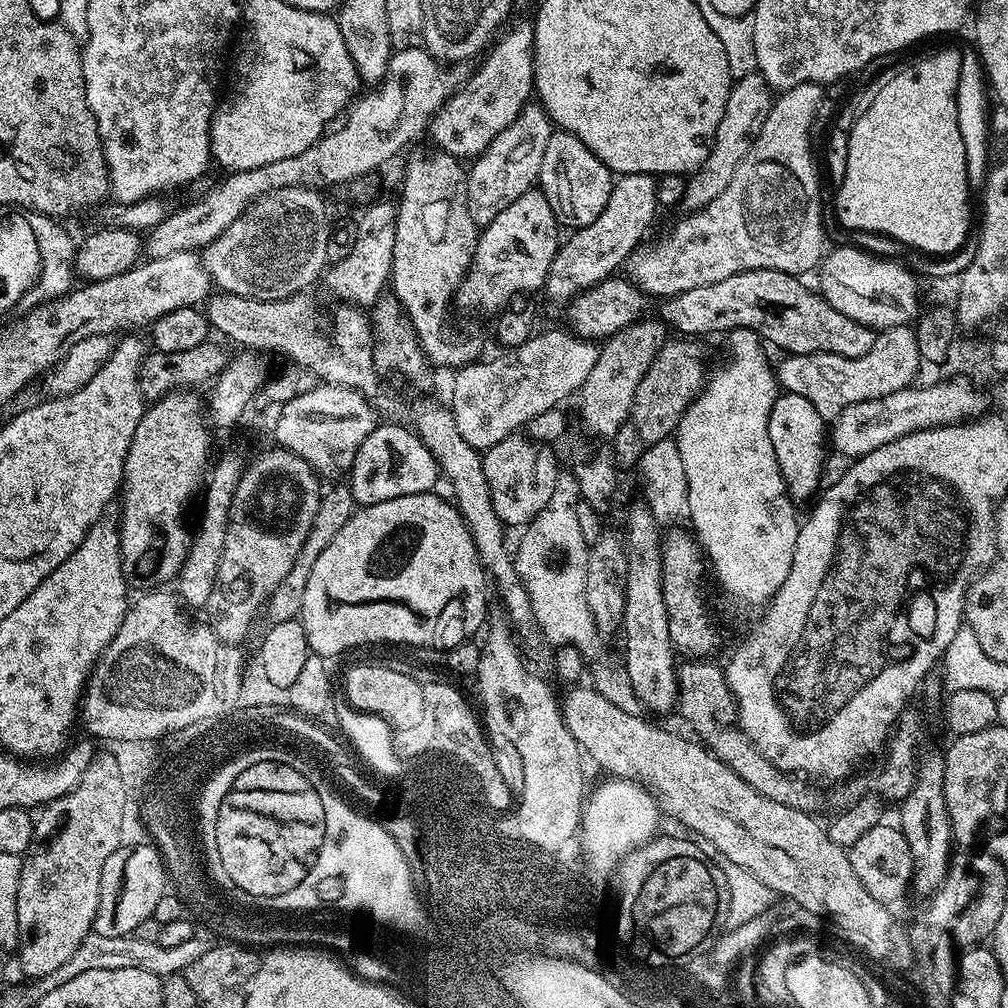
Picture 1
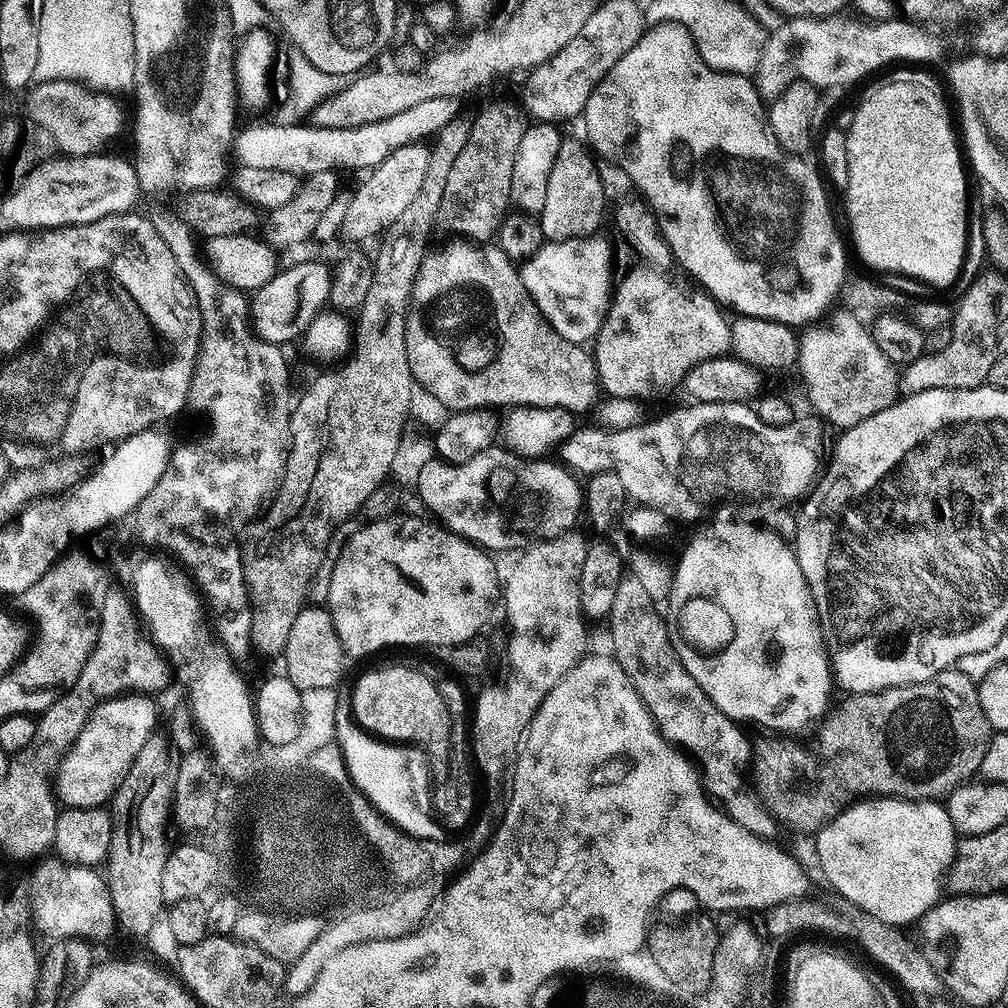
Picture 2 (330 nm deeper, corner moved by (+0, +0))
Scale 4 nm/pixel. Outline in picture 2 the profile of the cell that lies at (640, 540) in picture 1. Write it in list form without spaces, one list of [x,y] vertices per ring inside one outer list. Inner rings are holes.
[[[625,198],[619,201],[615,205],[616,213],[613,216],[611,213],[610,220],[616,223],[621,238],[642,259],[649,260],[652,264],[640,264],[637,268],[630,269],[621,280],[619,277],[612,293],[612,303],[608,305],[608,313],[594,341],[596,373],[600,376],[601,389],[609,397],[664,396],[671,388],[679,389],[683,385],[684,375],[698,362],[706,362],[710,358],[727,356],[731,353],[731,323],[729,317],[726,318],[720,313],[721,305],[707,292],[693,286],[687,279],[684,281],[672,276],[670,269],[659,268],[656,265],[669,263],[668,243],[660,235],[656,213],[643,199],[632,199]]]

